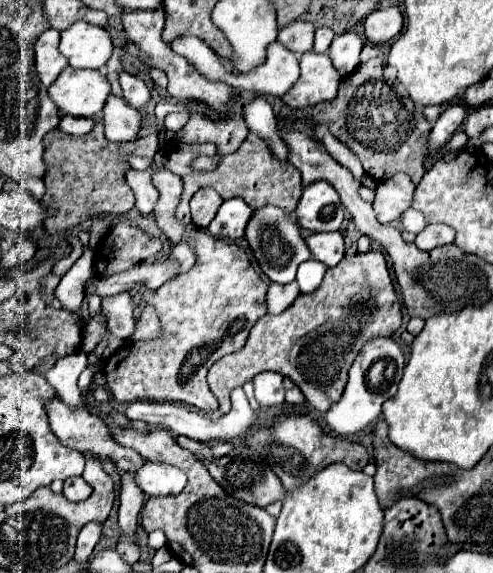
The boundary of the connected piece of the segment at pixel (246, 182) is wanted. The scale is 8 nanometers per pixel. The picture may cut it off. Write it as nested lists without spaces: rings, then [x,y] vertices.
[[[249,131],[247,139],[241,143],[241,147],[219,159],[217,167],[211,171],[195,171],[191,167],[195,157],[215,157],[215,145],[213,143],[201,143],[201,145],[183,145],[183,143],[171,143],[167,149],[167,169],[181,175],[185,189],[183,189],[183,199],[181,205],[177,207],[177,217],[181,217],[185,223],[193,225],[189,219],[189,199],[191,195],[201,189],[201,187],[213,187],[223,200],[231,199],[231,197],[241,197],[251,209],[259,209],[263,205],[277,205],[281,209],[285,209],[287,213],[293,213],[297,207],[297,201],[301,197],[301,175],[299,171],[291,165],[291,163],[279,163],[277,159],[273,159],[271,151],[267,149],[267,145],[263,143],[263,139]]]

